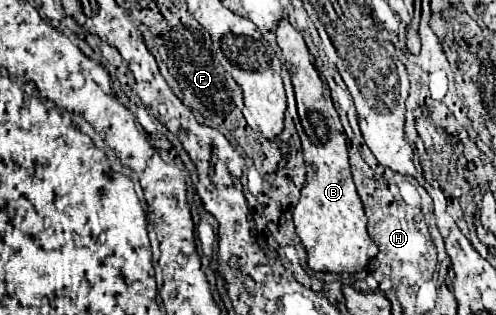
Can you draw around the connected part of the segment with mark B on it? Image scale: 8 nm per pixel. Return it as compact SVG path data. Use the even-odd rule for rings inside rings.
M280 20L276 38L294 84L298 116L310 140L308 144L302 146L308 178L306 186L302 188L302 196L294 208L296 234L306 246L308 266L316 272L336 272L336 274L340 272L352 274L364 270L366 264L378 254L378 246L366 232L366 214L350 174L346 134L340 124L338 112L334 110L330 88L326 82L322 82L314 66L314 56L308 52L302 34L288 20Z

